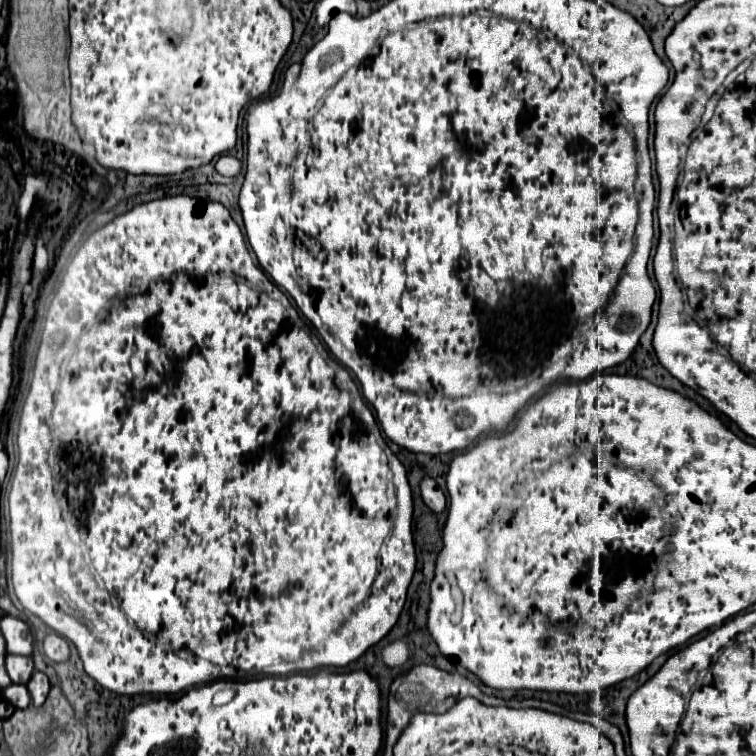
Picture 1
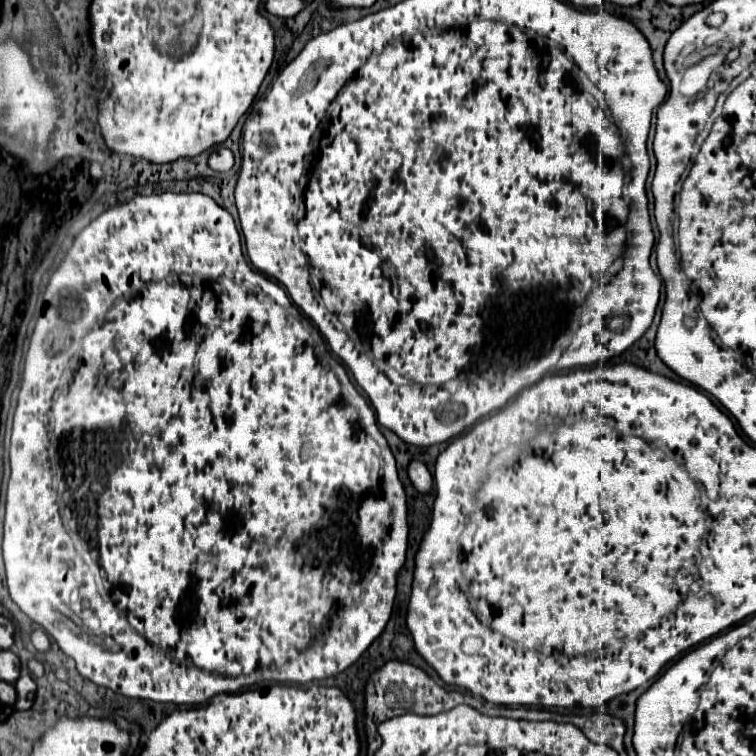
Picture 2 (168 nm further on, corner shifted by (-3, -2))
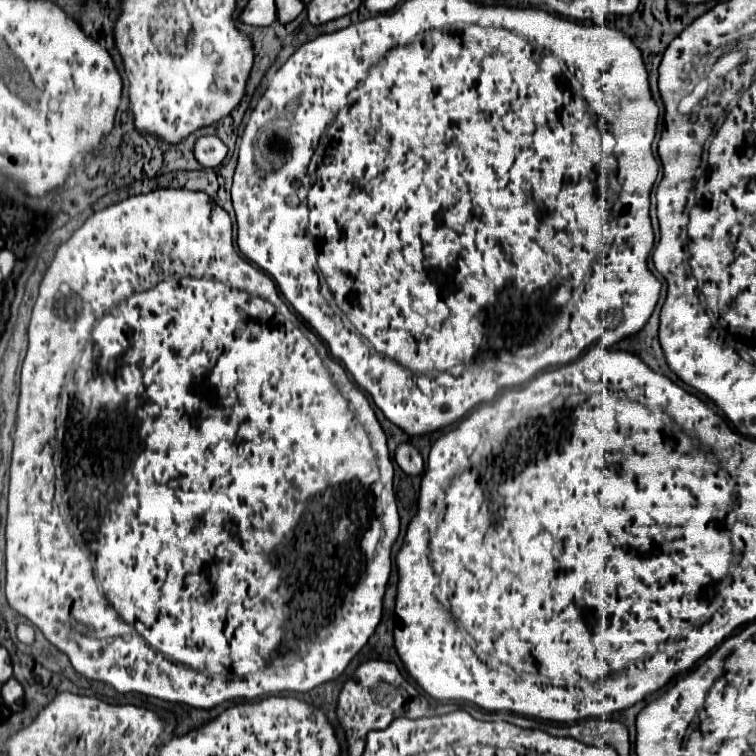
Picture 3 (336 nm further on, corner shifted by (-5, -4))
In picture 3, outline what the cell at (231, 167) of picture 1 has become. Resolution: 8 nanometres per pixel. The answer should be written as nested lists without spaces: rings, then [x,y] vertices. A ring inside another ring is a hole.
[[[202,136],[196,142],[194,156],[206,168],[218,168],[228,154],[228,146],[218,136]]]

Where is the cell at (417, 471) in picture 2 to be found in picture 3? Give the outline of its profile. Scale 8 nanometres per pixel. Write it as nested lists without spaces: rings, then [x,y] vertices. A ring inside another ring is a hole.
[[[400,444],[396,450],[396,462],[408,476],[420,476],[424,472],[424,460],[410,444]]]

